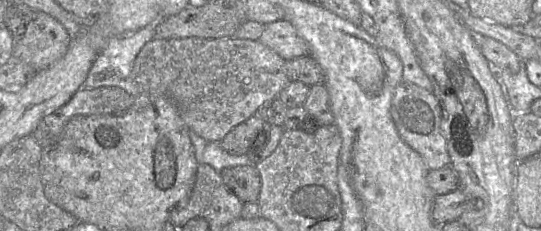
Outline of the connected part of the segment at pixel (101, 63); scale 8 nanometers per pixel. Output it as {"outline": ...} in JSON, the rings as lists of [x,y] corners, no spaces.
{"outline":[[[154,22],[130,35],[111,38],[95,59],[83,87],[117,86],[134,97],[139,96],[144,91],[131,78],[131,71],[140,50],[153,38]]]}

